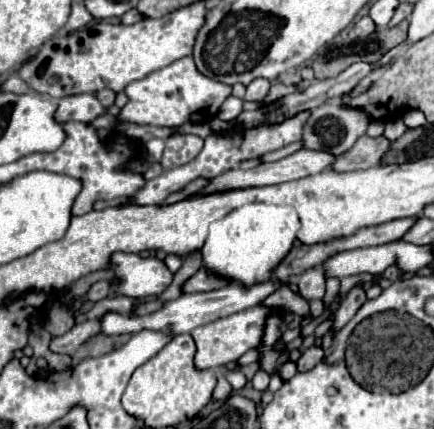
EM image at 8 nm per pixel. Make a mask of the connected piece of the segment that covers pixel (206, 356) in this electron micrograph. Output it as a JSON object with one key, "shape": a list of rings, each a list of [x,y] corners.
{"shape":[[[255,306],[237,314],[231,314],[227,318],[219,318],[215,322],[209,322],[205,326],[199,326],[191,332],[195,340],[195,368],[197,370],[211,370],[211,368],[221,368],[229,362],[235,362],[239,356],[243,356],[247,350],[259,346],[261,334],[263,334],[263,324],[269,314],[269,308],[265,306]]]}

